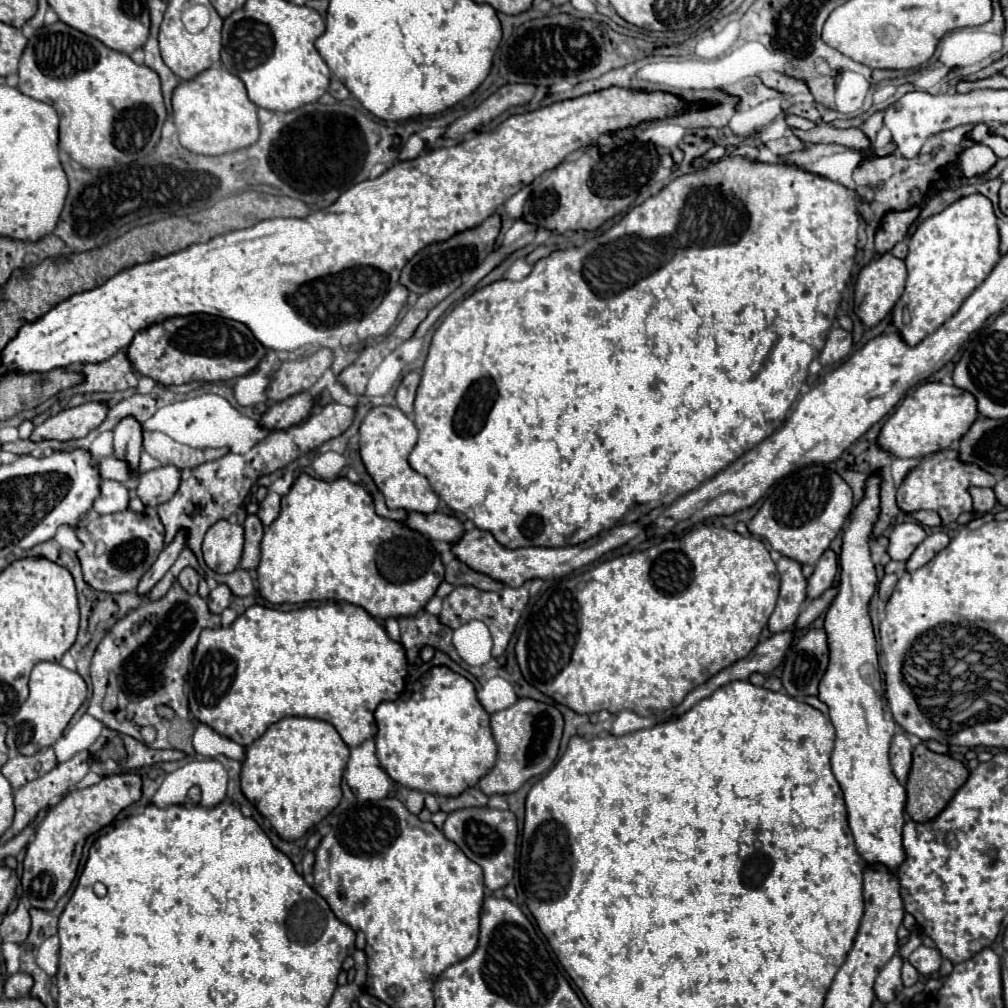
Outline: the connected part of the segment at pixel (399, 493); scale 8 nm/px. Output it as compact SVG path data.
M389 405L373 407L363 419L359 427L359 435L361 435L359 453L363 465L369 477L373 479L373 483L377 485L377 489L383 493L389 509L405 509L405 511L419 511L419 513L437 511L439 497L429 487L429 481L417 471L413 471L407 463L407 457L417 443L417 427L403 411Z

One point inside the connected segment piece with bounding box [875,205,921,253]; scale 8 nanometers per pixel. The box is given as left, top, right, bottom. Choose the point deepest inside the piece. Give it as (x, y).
(896, 222)

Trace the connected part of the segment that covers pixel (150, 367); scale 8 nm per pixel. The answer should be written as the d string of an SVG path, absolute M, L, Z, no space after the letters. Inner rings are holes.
M213 315L171 317L137 333L129 345L133 367L165 387L191 381L217 383L237 379L239 375L253 371L265 355L267 349L255 339L255 335L251 335L247 325Z

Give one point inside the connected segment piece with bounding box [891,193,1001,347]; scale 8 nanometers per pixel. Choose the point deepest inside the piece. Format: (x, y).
(951, 253)

